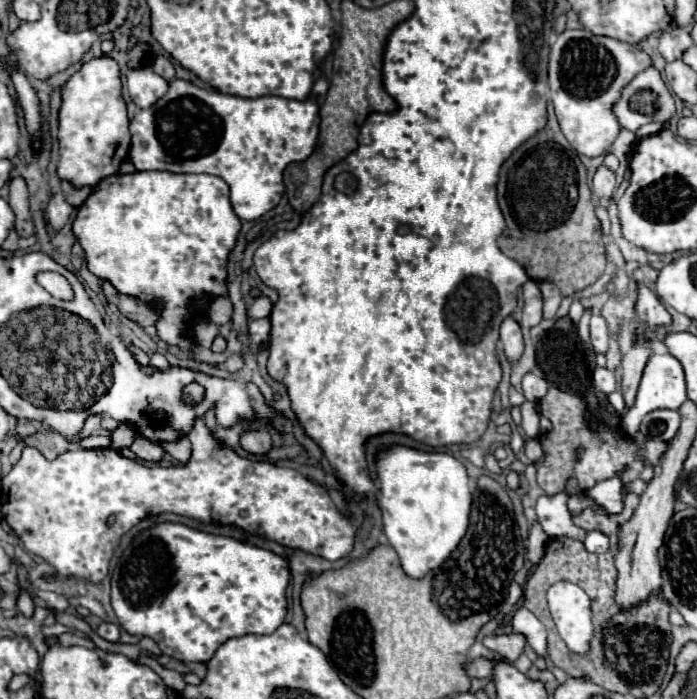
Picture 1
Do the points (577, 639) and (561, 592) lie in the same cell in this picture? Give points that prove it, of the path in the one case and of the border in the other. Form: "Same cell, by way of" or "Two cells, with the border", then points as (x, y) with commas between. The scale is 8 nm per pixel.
Same cell, by way of (576, 629)

